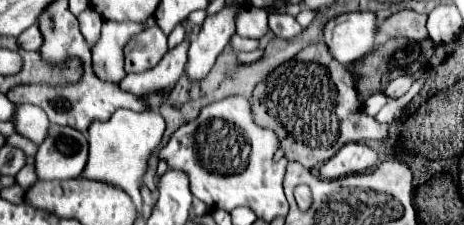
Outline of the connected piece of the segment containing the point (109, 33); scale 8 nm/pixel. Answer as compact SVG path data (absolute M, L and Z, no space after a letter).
M103 21L101 37L97 45L91 49L93 55L93 69L95 75L109 83L119 83L125 77L123 71L123 45L129 41L132 34L145 29L146 23L133 21Z

